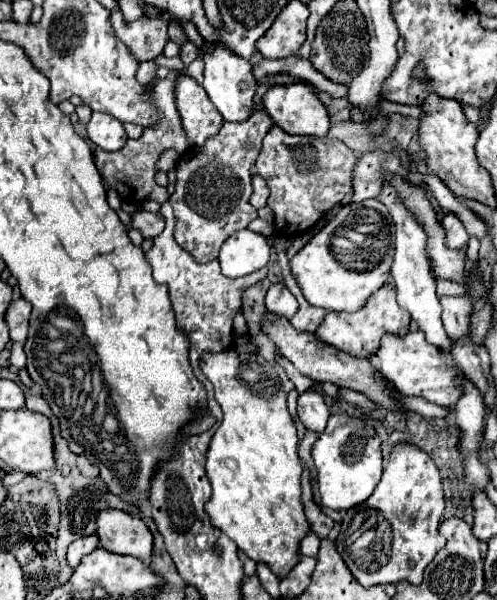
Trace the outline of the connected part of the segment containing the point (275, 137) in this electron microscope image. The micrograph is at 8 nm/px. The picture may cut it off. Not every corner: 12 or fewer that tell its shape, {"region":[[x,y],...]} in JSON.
{"region":[[273,126],[255,162],[283,234],[353,192],[357,156]]}

